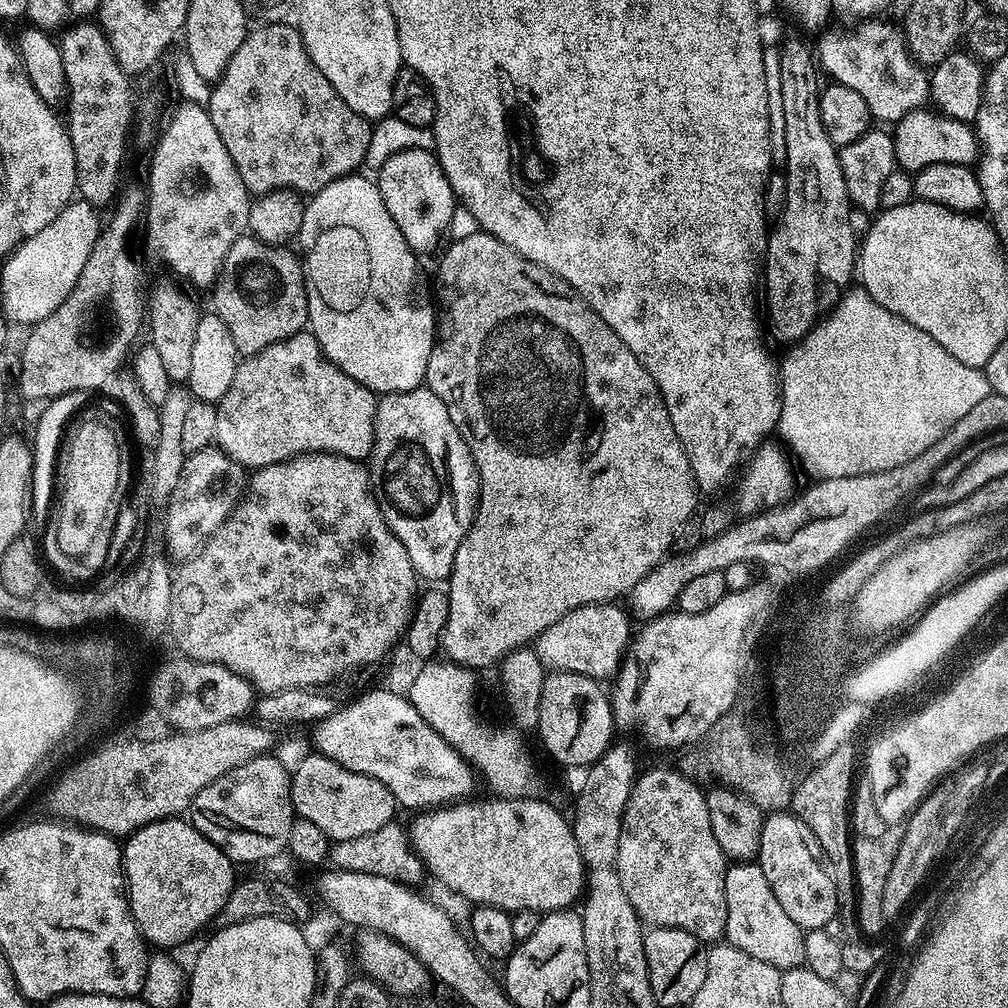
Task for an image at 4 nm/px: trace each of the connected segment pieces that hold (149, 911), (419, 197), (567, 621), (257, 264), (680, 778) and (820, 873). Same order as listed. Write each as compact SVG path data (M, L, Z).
M184 818L160 820L142 826L123 841L122 859L132 917L136 919L145 941L149 945L157 944L155 947L160 950L176 950L172 948L198 935L208 923L211 925L222 906L226 906L226 898L230 898L230 890L238 882L237 869L228 853L210 842Z
M403 148L401 152L395 152L378 170L378 183L382 202L386 202L390 218L398 222L398 230L402 230L408 247L417 254L432 252L436 247L439 249L444 232L446 236L452 227L452 215L456 212L458 201L435 151Z
M615 603L587 604L573 612L567 612L554 626L542 630L542 634L534 641L534 651L538 659L544 664L545 669L553 672L573 672L590 676L593 680L603 681L603 676L611 677L617 671L622 662L622 655L630 642L630 631L628 632L629 615Z
M245 234L236 239L226 254L224 265L211 289L211 307L216 316L226 322L226 330L230 330L230 338L234 338L234 346L241 357L258 354L266 350L266 346L274 346L305 331L308 322L308 291L304 285L304 266L301 257L295 256L290 249L288 246L267 244L251 234Z
M668 768L641 771L637 775L620 822L616 873L630 906L634 906L645 925L686 930L686 934L694 934L694 938L702 942L720 942L725 939L726 930L726 857L710 826L707 795L700 793L699 787L695 779L687 780L682 773L671 772Z
M777 812L769 815L761 827L758 863L762 874L766 874L766 882L770 882L770 890L774 890L774 898L778 898L782 910L786 910L799 928L827 929L828 923L831 920L833 923L838 916L836 891L834 882L830 882L828 877L827 867L818 859L814 848L812 853L811 847L813 845L800 821L788 812Z

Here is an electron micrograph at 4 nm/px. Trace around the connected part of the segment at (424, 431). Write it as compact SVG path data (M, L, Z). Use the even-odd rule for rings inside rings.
M427 386L381 395L376 401L374 442L366 467L372 495L376 497L388 531L398 538L398 542L402 542L402 546L406 546L406 554L410 554L417 577L421 581L447 581L454 566L454 554L458 554L458 546L462 546L462 538L466 538L472 517L476 514L480 479L468 443L462 434L458 434L454 422L450 422L450 414L442 398L438 398L438 394L434 394Z

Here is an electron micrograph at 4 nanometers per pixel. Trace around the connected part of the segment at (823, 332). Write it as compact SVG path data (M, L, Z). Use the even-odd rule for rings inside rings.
M863 286L849 287L840 297L839 302L832 307L831 312L817 320L816 325L805 334L803 340L795 341L789 348L792 349L785 354L784 360L782 356L778 364L780 370L778 432L784 435L783 443L790 449L791 455L795 459L797 456L804 463L804 468L810 475L816 476L812 478L820 480L885 472L894 466L902 466L906 462L910 462L910 458L918 458L918 454L922 454L922 450L926 450L926 446L934 446L934 442L938 442L938 438L942 438L950 430L950 426L954 426L954 422L958 422L958 418L970 414L973 406L978 406L978 402L982 402L982 398L990 395L988 379L984 377L981 369L965 366L963 362L958 362L958 358L954 358L954 354L946 354L946 350L942 350L942 346L938 346L938 342L934 342L934 338L930 338L930 334L926 334L926 330L918 330L918 326L914 326L910 322L898 318L898 314L886 310L886 306L878 306L878 302L874 302L874 298L870 298L870 294Z

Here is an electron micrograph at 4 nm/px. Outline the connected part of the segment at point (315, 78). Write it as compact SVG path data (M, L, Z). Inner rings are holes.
M279 22L265 28L253 27L213 88L216 89L206 101L208 113L249 193L291 188L300 194L315 194L330 186L330 182L353 175L363 165L372 124L365 116L354 114L354 110L342 102L338 90L326 82L322 70L308 57L299 27Z

